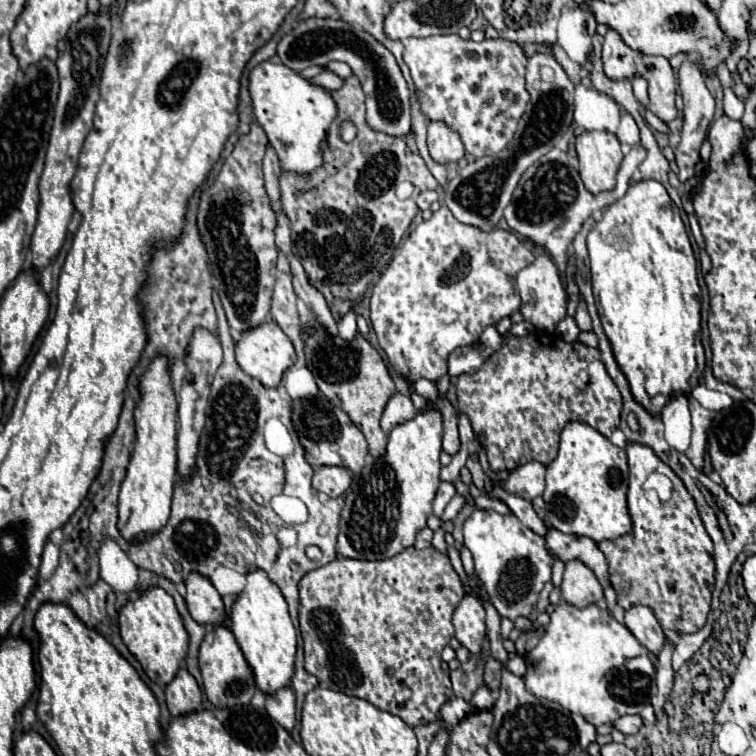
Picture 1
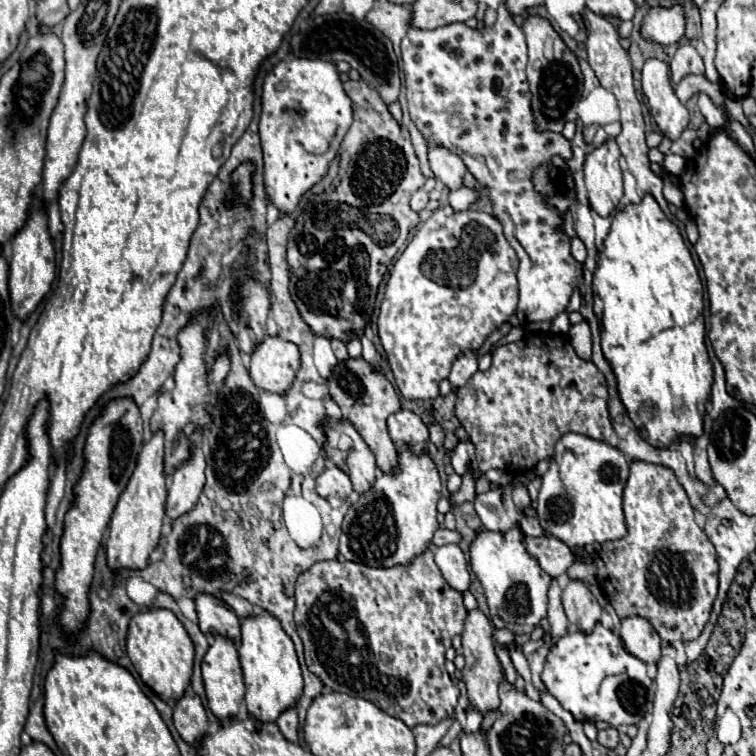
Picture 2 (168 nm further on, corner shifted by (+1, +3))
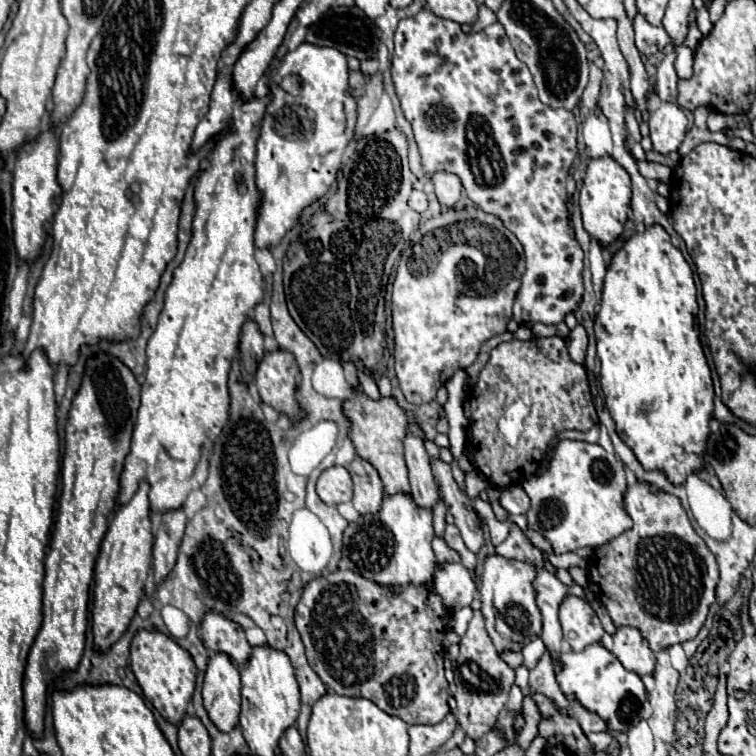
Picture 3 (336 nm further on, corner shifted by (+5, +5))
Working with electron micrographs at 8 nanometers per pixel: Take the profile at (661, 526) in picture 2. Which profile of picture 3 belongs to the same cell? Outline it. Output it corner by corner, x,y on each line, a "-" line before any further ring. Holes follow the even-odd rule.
636,481
624,493
624,509
634,521
634,525
630,531
624,531
616,539
594,549
592,557
588,559
590,591
596,595
596,599
604,603
616,627
630,625
640,629
642,637
650,643
650,649
654,653
674,643
694,639
706,621
710,605
714,603
718,573
712,551
694,531
686,509
676,495
654,489
650,483

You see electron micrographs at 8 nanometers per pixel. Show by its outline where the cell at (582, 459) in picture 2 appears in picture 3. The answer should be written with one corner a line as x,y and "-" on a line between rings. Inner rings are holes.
562,439
548,469
540,477
524,481
524,491
532,501
526,517
530,527
542,533
556,553
576,551
586,545
600,547
632,527
632,519
622,507
624,489
624,467
614,453
604,451
596,443

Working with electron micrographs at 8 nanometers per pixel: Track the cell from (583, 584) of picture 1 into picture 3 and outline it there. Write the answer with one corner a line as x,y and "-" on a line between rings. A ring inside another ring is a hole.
568,595
560,605
560,625
564,639
574,651
582,651
592,643
600,643
604,629
594,609
582,599

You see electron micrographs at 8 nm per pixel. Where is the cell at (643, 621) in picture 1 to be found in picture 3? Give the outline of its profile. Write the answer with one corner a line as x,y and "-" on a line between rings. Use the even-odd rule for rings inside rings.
618,627
614,633
614,649
612,653
620,659
620,663
638,673
646,675
654,671
656,655
652,653
648,641
634,627

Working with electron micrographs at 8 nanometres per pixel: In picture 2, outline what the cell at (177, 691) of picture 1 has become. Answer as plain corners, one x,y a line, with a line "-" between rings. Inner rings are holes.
186,693
182,699
178,699
174,707
174,725
180,737
194,747
208,733
208,717
198,695
190,697

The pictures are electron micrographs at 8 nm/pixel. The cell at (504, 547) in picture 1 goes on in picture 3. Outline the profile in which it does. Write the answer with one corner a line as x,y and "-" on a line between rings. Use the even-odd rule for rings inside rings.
486,555
484,571
480,577
480,599
482,613
486,619
486,629
492,635
492,629
510,639
516,647
526,645
534,637
542,633
542,617
536,605
536,589
534,589
536,569
532,565
524,565
522,561
512,561
502,555

